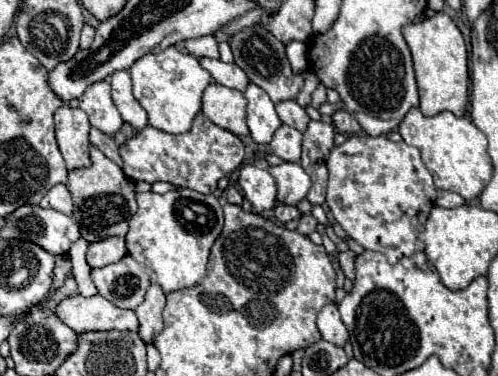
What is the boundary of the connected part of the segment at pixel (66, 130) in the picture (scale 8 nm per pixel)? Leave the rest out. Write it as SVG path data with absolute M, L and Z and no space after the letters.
M61 106L55 112L55 136L67 170L89 166L89 118L81 108Z

